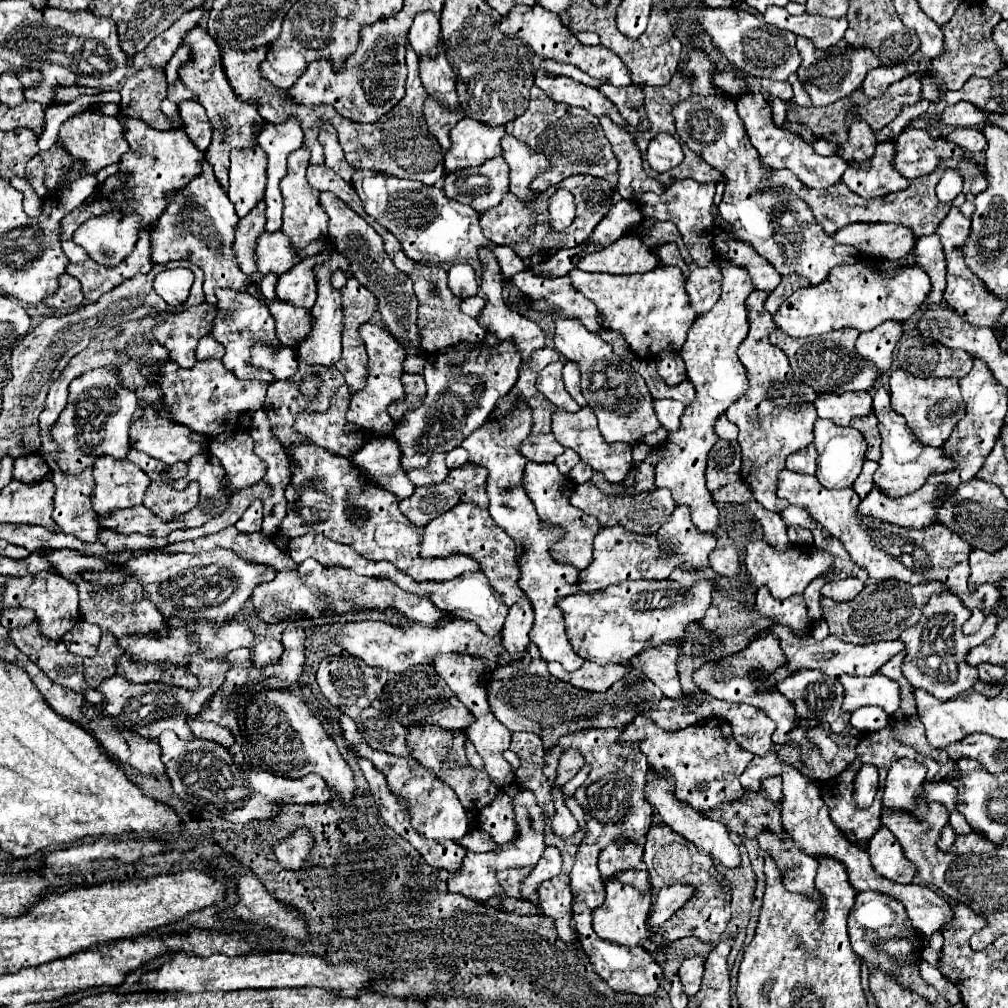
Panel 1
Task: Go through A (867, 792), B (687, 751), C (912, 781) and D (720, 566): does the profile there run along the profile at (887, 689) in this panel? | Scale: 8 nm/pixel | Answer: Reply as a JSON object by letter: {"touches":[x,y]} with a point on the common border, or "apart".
{"A":"apart","B":"apart","C":"apart","D":"apart"}

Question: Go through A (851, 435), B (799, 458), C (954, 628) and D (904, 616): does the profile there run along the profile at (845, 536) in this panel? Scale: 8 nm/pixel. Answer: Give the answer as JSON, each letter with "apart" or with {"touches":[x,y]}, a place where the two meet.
{"A":{"touches":[827,488]},"B":{"touches":[799,472]},"C":{"touches":[961,600]},"D":{"touches":[912,583]}}

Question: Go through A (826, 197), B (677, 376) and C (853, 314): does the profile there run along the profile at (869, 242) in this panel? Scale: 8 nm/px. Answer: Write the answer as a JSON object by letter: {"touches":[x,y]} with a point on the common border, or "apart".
{"A":{"touches":[853,222]},"B":"apart","C":{"touches":[871,257]}}

